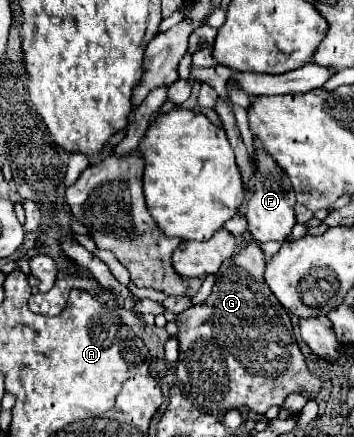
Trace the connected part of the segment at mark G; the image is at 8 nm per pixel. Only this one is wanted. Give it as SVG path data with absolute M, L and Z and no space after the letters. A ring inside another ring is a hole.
M246 241L224 265L220 267L220 273L216 273L216 281L212 287L212 293L206 301L188 307L186 311L176 315L178 325L178 341L180 341L180 357L176 367L176 377L184 385L186 393L194 399L194 403L204 411L230 411L230 409L242 409L248 407L256 413L266 413L272 405L282 405L282 401L290 393L306 393L316 395L322 389L320 375L312 373L308 369L308 363L294 339L290 315L286 309L276 301L274 293L268 289L264 281L264 267L266 257L264 251L256 241ZM228 329L258 329L260 333L254 335L252 331L240 339L234 337L230 341Z

